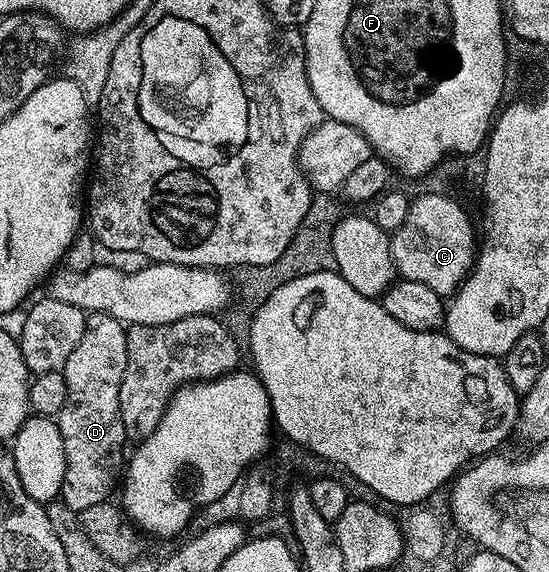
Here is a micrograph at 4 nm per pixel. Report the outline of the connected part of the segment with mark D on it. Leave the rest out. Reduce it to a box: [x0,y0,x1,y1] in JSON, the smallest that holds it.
[57,312,128,513]

